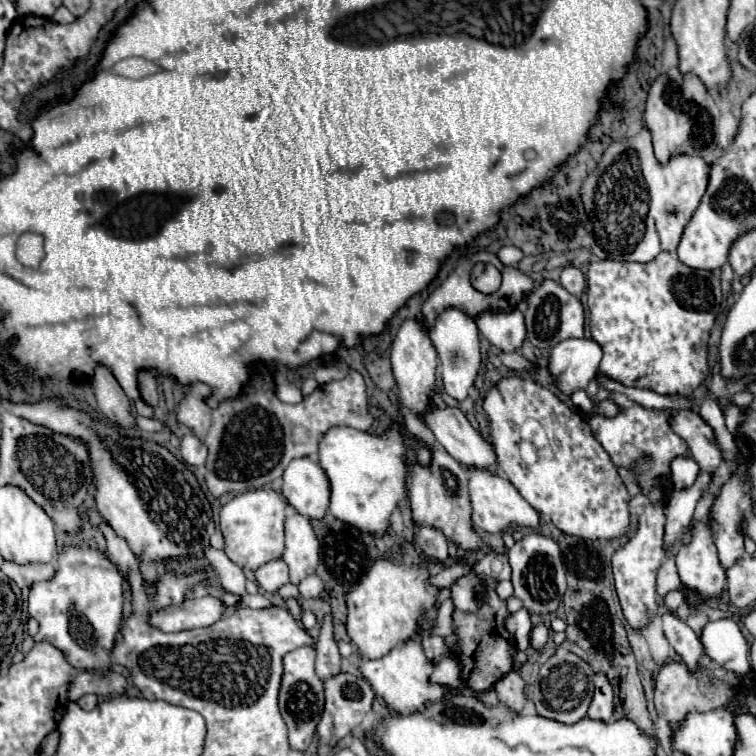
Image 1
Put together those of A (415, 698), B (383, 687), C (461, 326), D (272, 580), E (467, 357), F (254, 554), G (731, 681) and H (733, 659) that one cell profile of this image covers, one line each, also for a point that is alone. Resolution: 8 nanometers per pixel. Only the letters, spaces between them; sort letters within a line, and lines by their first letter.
A B
C E
D
F
G
H

